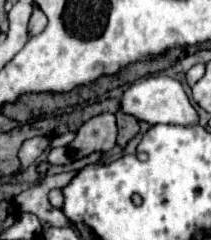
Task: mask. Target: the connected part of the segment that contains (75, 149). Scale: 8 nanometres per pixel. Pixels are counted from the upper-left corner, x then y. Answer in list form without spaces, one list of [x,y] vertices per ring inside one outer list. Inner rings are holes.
[[[106,112],[90,118],[78,130],[78,136],[72,144],[62,148],[52,148],[48,152],[48,162],[52,166],[70,166],[72,162],[92,154],[92,152],[108,152],[116,148],[116,116]]]

